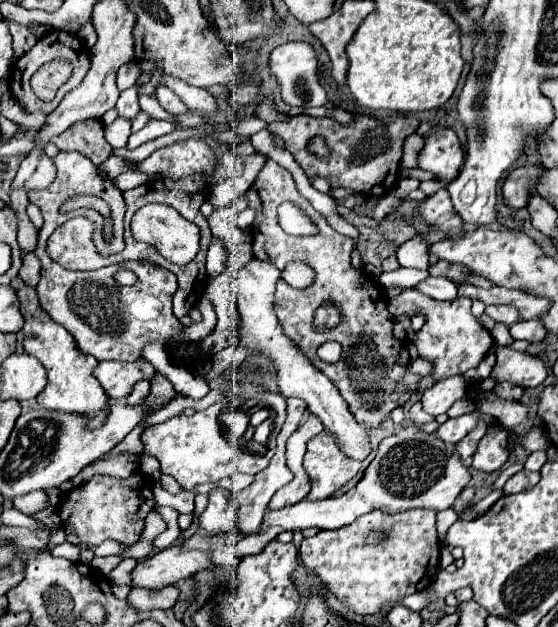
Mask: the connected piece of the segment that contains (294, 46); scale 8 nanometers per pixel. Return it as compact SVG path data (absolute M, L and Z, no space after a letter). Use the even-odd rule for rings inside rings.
M289 41L279 45L277 49L273 49L273 53L269 55L269 67L273 67L273 77L277 83L281 83L281 87L289 87L289 95L285 95L285 101L289 107L321 107L321 105L329 105L327 93L319 83L317 77L317 57L315 51L311 47L311 43L305 41Z

